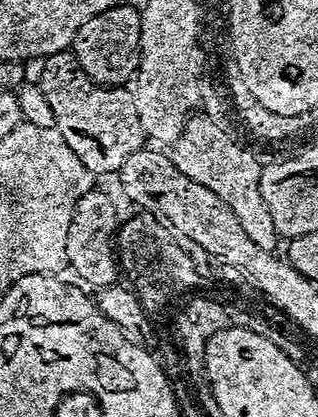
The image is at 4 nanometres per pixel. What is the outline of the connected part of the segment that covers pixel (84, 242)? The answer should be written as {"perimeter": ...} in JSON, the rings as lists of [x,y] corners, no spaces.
{"perimeter":[[[90,189],[76,203],[76,209],[72,214],[66,249],[68,250],[69,268],[76,270],[76,275],[81,279],[81,284],[89,283],[95,289],[103,289],[113,286],[118,276],[118,251],[114,246],[113,232],[117,230],[116,207],[112,199],[104,191]]]}

